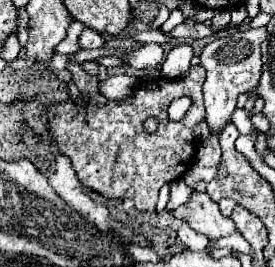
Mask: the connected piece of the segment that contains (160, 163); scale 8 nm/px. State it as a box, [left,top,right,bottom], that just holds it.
[49,65,205,213]

